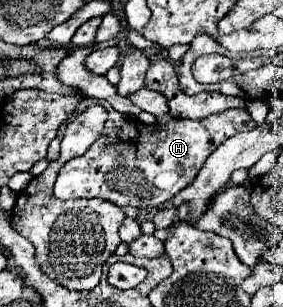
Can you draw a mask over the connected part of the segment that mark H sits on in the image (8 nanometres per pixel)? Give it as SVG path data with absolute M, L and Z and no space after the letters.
M85 98L73 113L78 116L93 104L101 104L108 112L103 136L81 156L69 160L55 182L55 196L61 200L69 198L103 198L117 206L135 208L157 208L169 202L179 190L189 186L203 162L229 136L253 130L257 124L251 120L247 110L223 110L201 120L173 118L167 124L142 124L113 110L105 100Z

